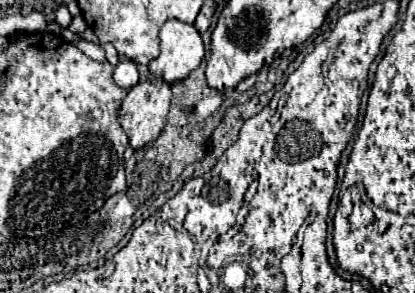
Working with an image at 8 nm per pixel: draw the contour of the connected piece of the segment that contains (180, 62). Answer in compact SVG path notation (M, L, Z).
M166 21L160 29L160 55L148 63L148 71L166 83L188 77L204 57L204 43L194 25Z

